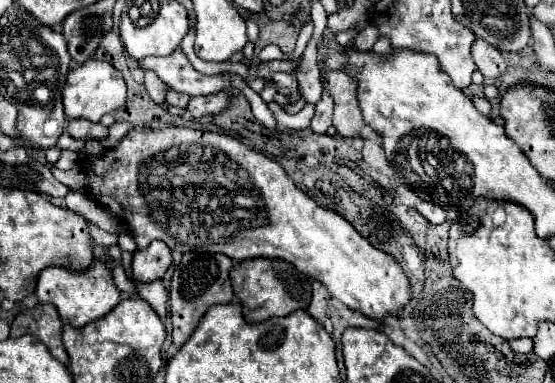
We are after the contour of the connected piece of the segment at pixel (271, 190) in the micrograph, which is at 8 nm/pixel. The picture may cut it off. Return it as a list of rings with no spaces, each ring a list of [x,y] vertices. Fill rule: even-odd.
[[[175,126],[153,132],[131,130],[115,150],[109,150],[87,164],[87,180],[89,194],[131,228],[139,248],[149,246],[153,240],[163,240],[171,250],[221,252],[233,262],[255,256],[281,258],[291,262],[299,272],[323,282],[341,304],[377,322],[385,316],[397,316],[399,308],[411,300],[409,278],[389,254],[369,246],[345,218],[333,210],[321,208],[313,198],[301,192],[279,162],[245,148],[231,136]]]

